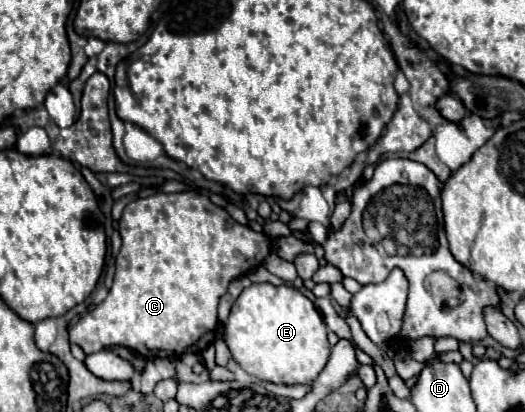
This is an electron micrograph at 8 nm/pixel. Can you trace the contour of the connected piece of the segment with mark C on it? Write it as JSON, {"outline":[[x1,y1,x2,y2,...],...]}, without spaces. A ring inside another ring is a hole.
{"outline":[[187,191,187,193,155,193,155,195,149,195,145,199,131,201,123,209,123,215,121,215,121,221,119,221,119,233,121,233,123,245,121,245,121,251,119,251,117,261,115,261,115,277,113,277,111,291,105,297,105,301,99,303,87,315,83,315,71,327,71,333,69,333,71,335,71,343,79,345,87,355,101,351,105,345,125,345,125,347,133,349,135,353,139,353,145,359,153,359,153,357,179,359,185,353,201,353,211,341,215,341,215,335,211,335,211,333,215,333,215,329,217,329,217,303,219,303,221,295,227,291,229,283,233,279,249,273,251,269,259,267,265,261,265,257,269,255,269,239,267,239,265,233,257,233,257,231,253,231,253,229,249,229,245,225,235,223,223,207,211,203,209,197,205,193,199,193,199,191]]}

